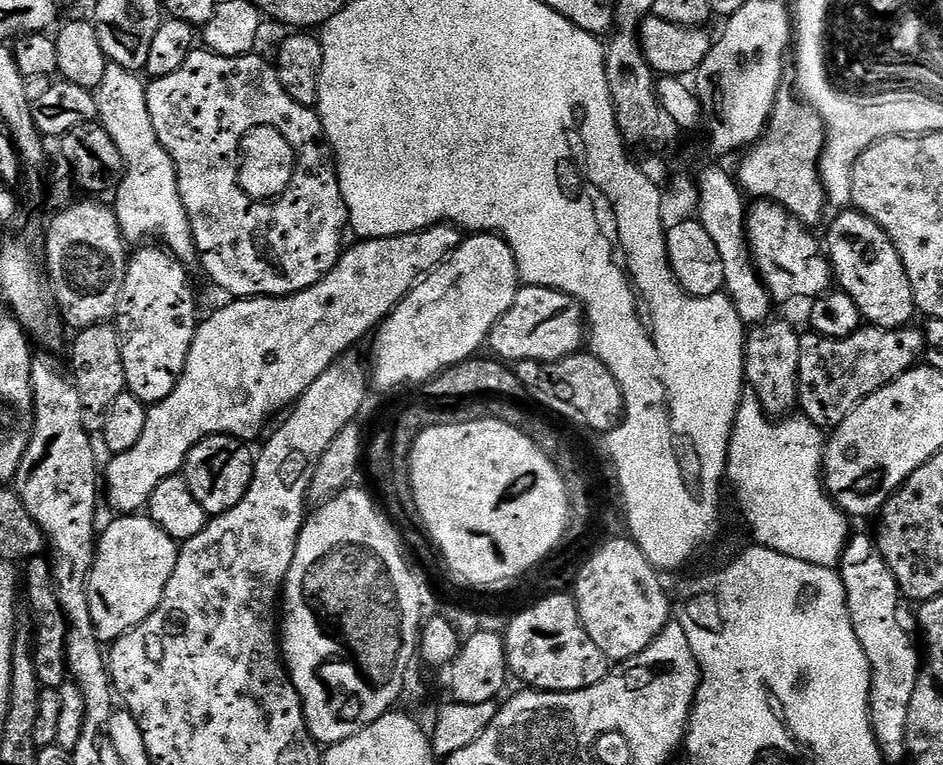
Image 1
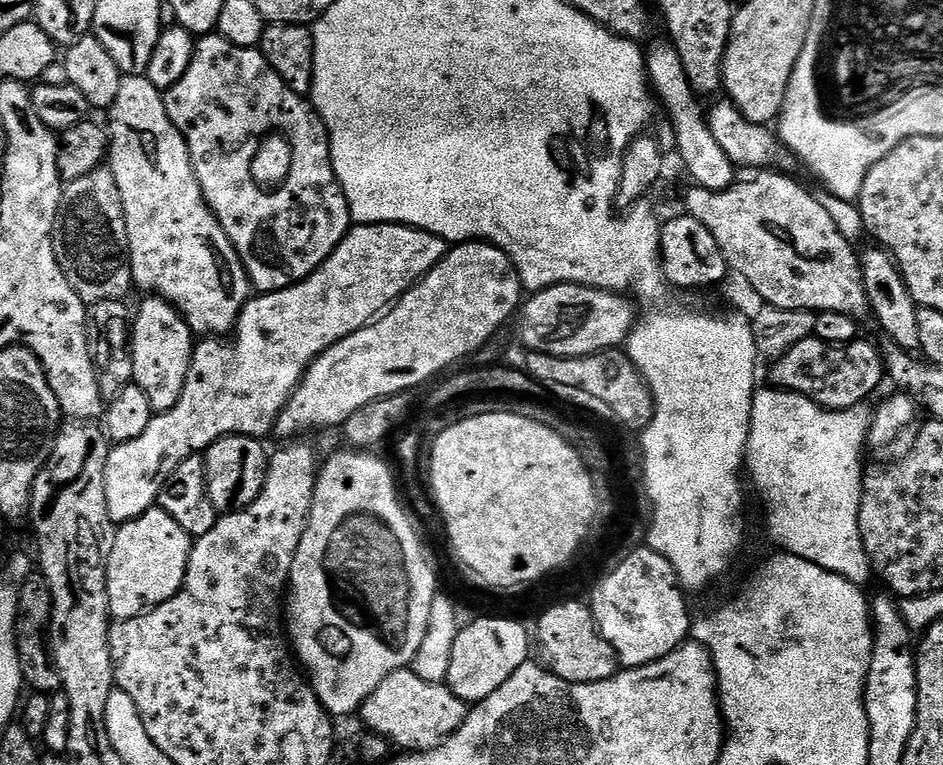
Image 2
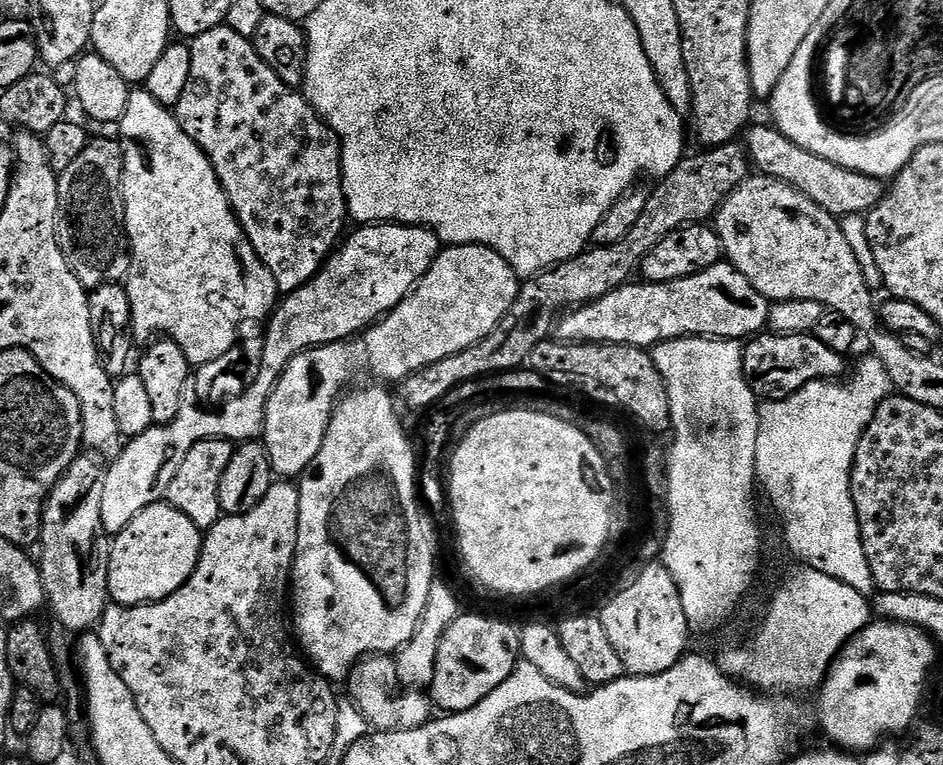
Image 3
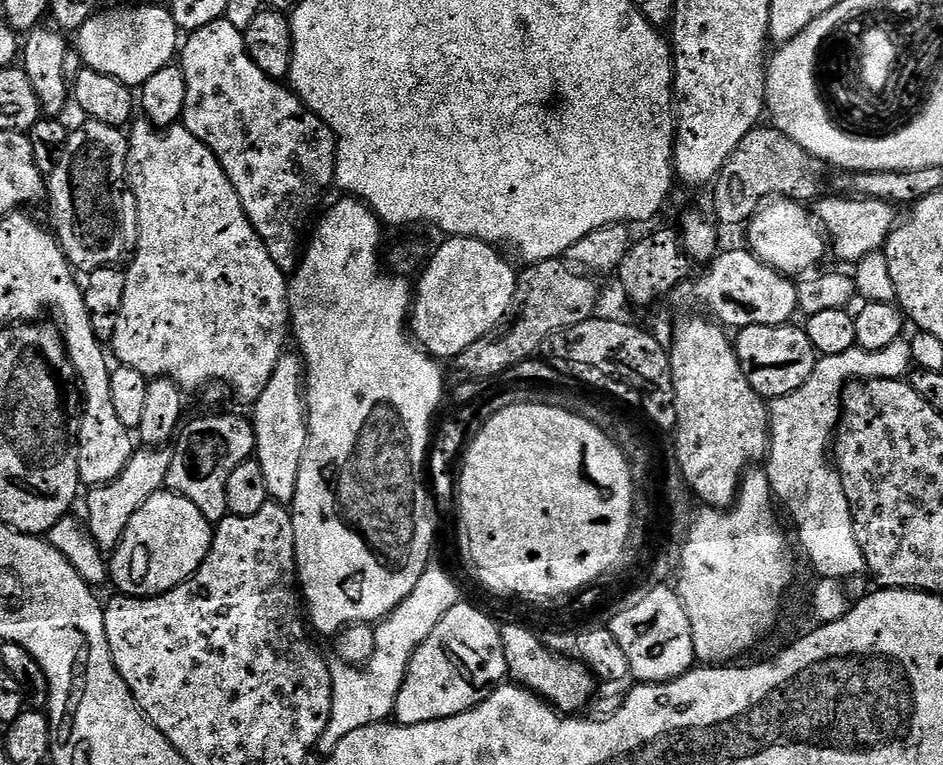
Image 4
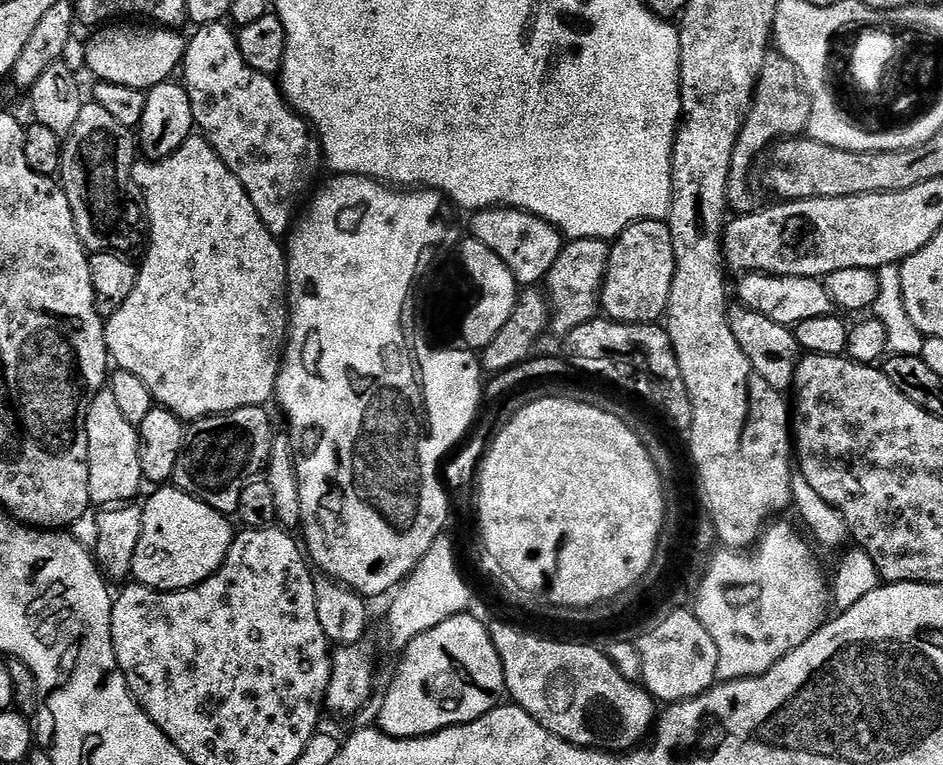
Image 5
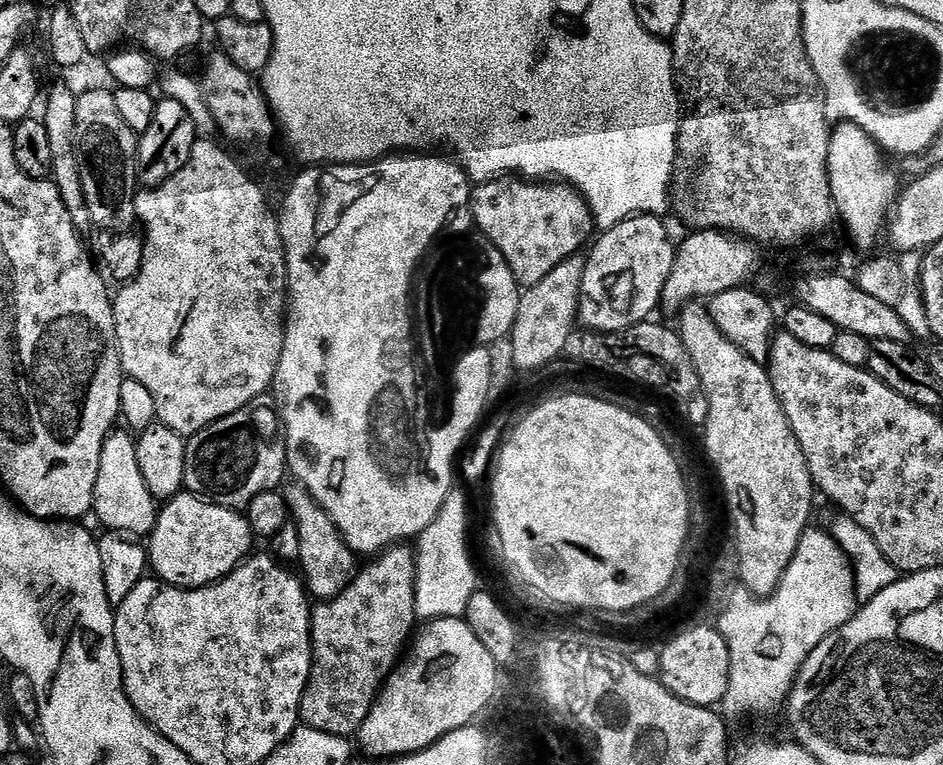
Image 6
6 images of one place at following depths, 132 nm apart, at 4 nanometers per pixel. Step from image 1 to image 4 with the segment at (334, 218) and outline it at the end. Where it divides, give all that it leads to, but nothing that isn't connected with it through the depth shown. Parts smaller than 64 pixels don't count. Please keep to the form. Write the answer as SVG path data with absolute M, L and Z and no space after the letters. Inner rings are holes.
M215 20L214 22L210 22L210 26L202 26L202 30L191 33L183 41L182 51L178 56L178 67L184 71L184 77L186 78L186 106L184 107L184 115L182 117L182 127L190 130L190 134L194 134L194 138L198 138L198 142L205 144L218 158L218 162L222 166L226 178L230 178L230 182L234 186L234 190L238 194L238 198L242 202L242 206L246 210L246 214L250 218L254 230L262 238L266 250L270 250L270 258L274 258L276 265L285 274L295 272L300 267L306 241L309 239L310 233L314 228L314 221L321 211L320 203L323 202L324 195L328 191L333 191L336 182L335 134L330 130L330 126L326 126L326 122L322 122L322 118L315 116L303 104L299 96L292 91L291 87L285 86L279 80L271 80L266 74L262 74L262 70L258 70L258 66L254 66L254 58L250 58L250 54L246 50L243 32L239 32L237 28L230 26L228 20Z

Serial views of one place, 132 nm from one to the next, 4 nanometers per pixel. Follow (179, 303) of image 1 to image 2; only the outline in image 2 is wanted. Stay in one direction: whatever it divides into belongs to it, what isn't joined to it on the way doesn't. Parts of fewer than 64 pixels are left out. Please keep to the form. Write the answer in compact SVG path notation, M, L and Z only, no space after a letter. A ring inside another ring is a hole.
M149 295L140 304L140 309L135 309L134 319L130 324L130 351L132 353L132 379L150 398L153 413L159 414L170 410L182 398L182 386L186 386L186 374L190 370L192 350L194 347L194 333L182 319L174 305L158 296Z

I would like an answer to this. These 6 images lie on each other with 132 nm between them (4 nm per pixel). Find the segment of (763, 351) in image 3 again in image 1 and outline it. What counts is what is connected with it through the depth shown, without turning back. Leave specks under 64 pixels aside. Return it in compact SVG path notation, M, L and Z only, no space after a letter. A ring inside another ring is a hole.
M864 326L845 340L801 335L800 369L796 375L799 411L821 430L834 429L870 394L917 367L923 356L924 333L916 326L897 329Z

